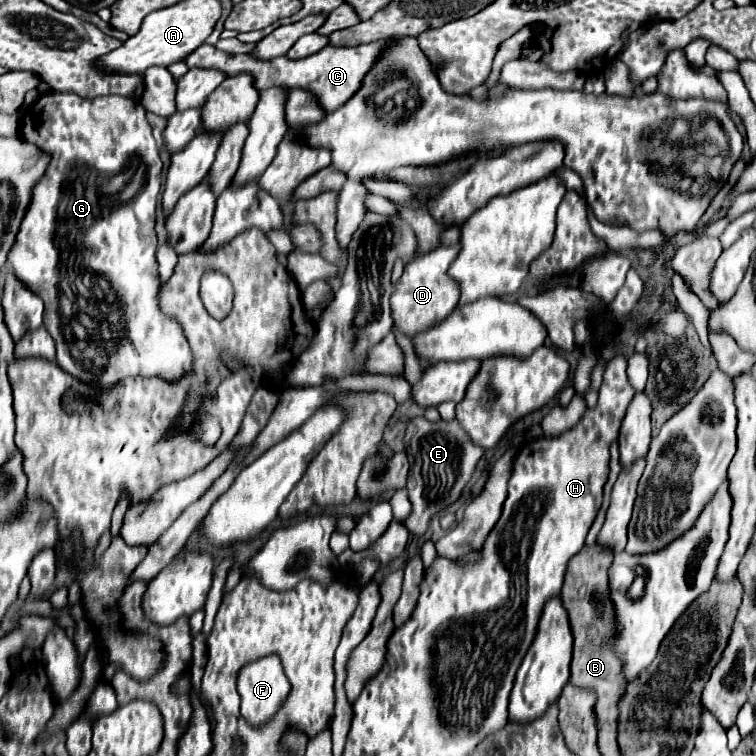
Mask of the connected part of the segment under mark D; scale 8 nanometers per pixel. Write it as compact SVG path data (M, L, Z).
M460 243L456 245L440 245L438 249L414 257L406 267L404 275L392 289L392 319L394 329L400 333L406 333L408 337L414 337L416 333L422 333L430 329L436 321L442 321L452 309L458 305L460 299L460 287L458 281L448 275L448 267L460 253Z

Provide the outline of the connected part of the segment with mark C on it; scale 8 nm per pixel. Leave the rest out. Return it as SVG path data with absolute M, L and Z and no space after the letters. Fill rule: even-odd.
M376 41L368 45L356 45L356 47L332 47L328 45L320 53L314 53L306 59L288 59L288 57L276 57L276 59L258 59L254 55L234 55L226 51L218 51L214 45L200 45L196 53L190 53L184 63L188 67L204 67L204 69L220 69L228 77L238 75L238 73L250 73L256 81L256 87L264 85L288 85L292 87L304 87L312 91L318 97L318 103L330 113L340 109L362 85L364 73L376 65L376 57L384 53L384 49L390 45L390 41Z

